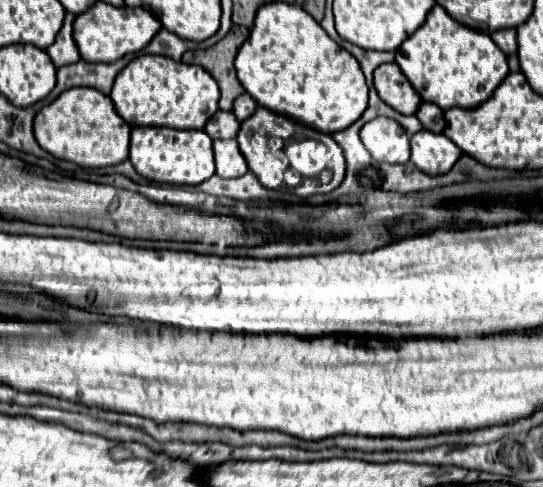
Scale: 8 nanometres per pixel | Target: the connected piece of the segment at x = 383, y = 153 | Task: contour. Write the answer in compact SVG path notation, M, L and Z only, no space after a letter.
M376 117L364 123L360 137L374 161L408 163L410 159L410 137L406 129L390 117Z

